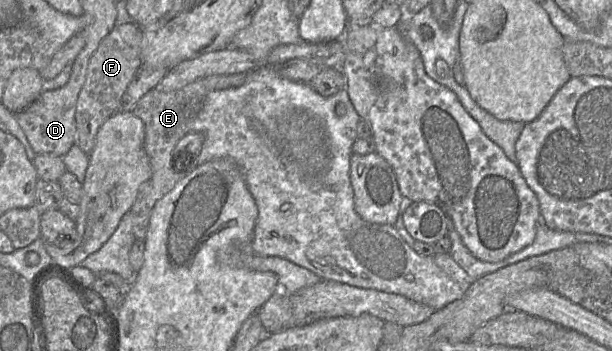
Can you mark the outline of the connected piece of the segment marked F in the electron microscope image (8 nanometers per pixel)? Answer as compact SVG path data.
M136 23L115 25L90 58L86 80L79 93L75 111L76 144L87 155L94 149L100 127L120 110L122 96L142 65L142 40L143 31Z

